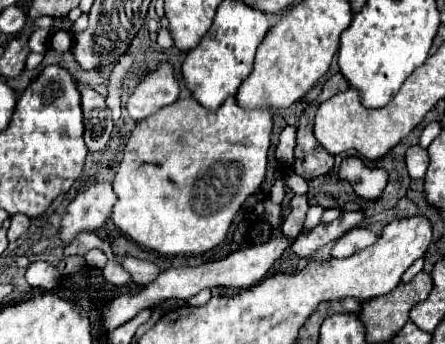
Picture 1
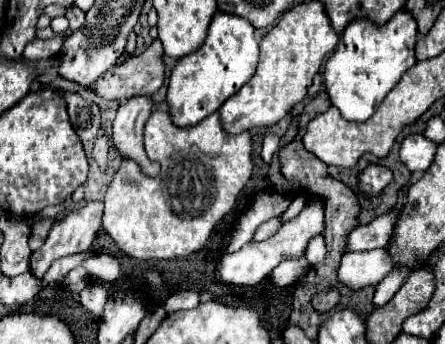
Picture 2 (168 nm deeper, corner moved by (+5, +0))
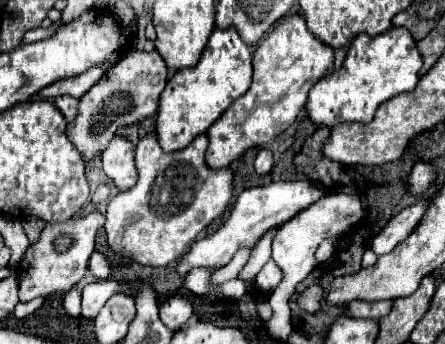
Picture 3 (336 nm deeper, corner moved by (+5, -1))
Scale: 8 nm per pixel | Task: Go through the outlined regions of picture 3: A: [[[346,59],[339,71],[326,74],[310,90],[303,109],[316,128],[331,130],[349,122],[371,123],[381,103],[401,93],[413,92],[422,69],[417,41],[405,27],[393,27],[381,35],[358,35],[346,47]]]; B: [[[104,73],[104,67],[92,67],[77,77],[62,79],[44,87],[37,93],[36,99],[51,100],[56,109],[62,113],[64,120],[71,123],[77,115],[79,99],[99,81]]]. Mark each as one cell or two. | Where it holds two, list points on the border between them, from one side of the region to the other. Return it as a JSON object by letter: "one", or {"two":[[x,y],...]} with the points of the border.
{"A":"one","B":{"two":[[78,100],[74,96],[62,94],[52,101]]}}

